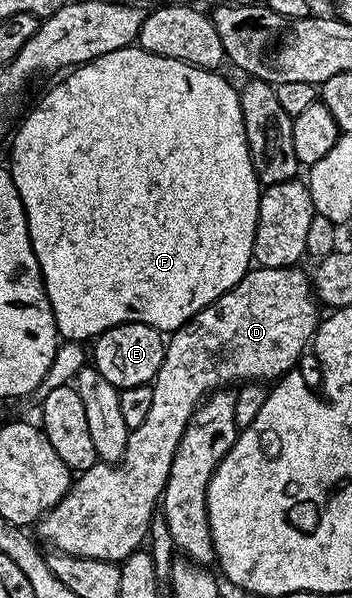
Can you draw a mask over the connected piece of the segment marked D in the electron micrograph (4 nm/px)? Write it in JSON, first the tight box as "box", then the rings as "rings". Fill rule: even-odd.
{"box":[38,266,321,563],"rings":[[[259,266],[248,270],[246,276],[232,290],[194,314],[180,330],[174,331],[166,339],[163,363],[155,381],[150,383],[153,388],[153,408],[149,408],[149,417],[145,419],[145,424],[127,435],[128,447],[151,446],[151,454],[132,453],[122,465],[100,460],[93,468],[82,471],[72,481],[67,495],[39,519],[38,537],[44,543],[47,541],[51,548],[61,554],[89,556],[118,563],[122,563],[124,558],[128,558],[144,545],[151,528],[151,517],[160,505],[169,468],[173,464],[173,452],[177,452],[177,444],[185,432],[187,421],[195,414],[199,403],[206,395],[214,394],[220,388],[230,387],[230,382],[239,384],[244,380],[268,380],[267,378],[278,380],[284,374],[292,373],[296,369],[295,361],[314,339],[321,321],[321,306],[313,293],[313,282],[308,271],[306,274],[299,269],[303,268]]]}

